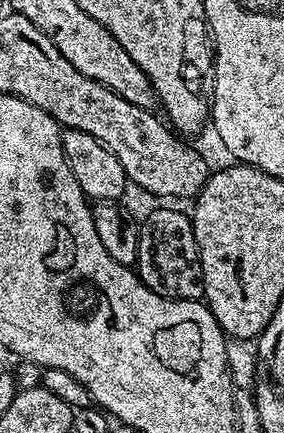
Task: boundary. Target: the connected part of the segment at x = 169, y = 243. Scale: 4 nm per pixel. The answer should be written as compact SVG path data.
M154 210L146 219L141 219L138 227L138 261L136 273L141 282L162 298L180 300L198 300L202 293L202 265L200 252L194 235L194 223L189 213L181 214L178 210Z

